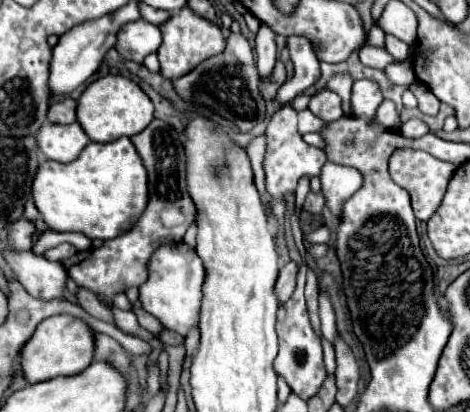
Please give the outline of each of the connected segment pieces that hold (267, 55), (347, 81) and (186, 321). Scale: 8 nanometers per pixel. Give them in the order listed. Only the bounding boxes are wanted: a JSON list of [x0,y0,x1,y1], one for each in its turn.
[[256,24,276,80],[326,74,352,114],[140,242,204,336]]

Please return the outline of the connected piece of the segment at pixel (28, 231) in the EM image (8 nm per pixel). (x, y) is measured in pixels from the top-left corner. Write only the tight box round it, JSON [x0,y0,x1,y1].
[8,218,36,250]

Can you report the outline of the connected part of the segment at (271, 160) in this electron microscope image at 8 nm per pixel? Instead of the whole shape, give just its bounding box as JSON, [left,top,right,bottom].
[264,106,326,198]

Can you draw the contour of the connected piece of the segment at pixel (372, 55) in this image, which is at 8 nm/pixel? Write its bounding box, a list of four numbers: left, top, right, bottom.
[360,46,396,68]

